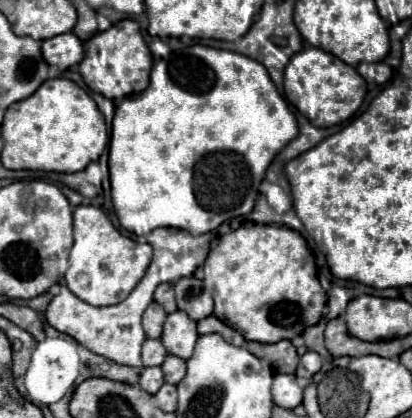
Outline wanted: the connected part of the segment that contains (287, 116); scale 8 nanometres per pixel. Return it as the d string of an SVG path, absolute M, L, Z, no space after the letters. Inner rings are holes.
M191 45L181 51L171 53L169 59L161 59L159 63L153 65L149 87L143 93L125 97L117 105L117 111L113 117L111 143L109 143L109 175L111 175L113 207L119 217L121 227L127 231L133 231L135 235L147 235L151 229L157 229L157 227L177 227L177 229L185 229L191 235L203 235L203 233L217 229L223 221L247 215L253 209L253 203L259 193L259 183L263 181L263 175L265 175L269 163L287 145L287 141L291 141L291 137L295 137L295 133L299 133L295 115L287 107L287 103L279 95L279 91L275 89L273 81L269 79L267 69L263 69L261 63L257 63L249 57L243 57L241 53L213 49L207 45Z

